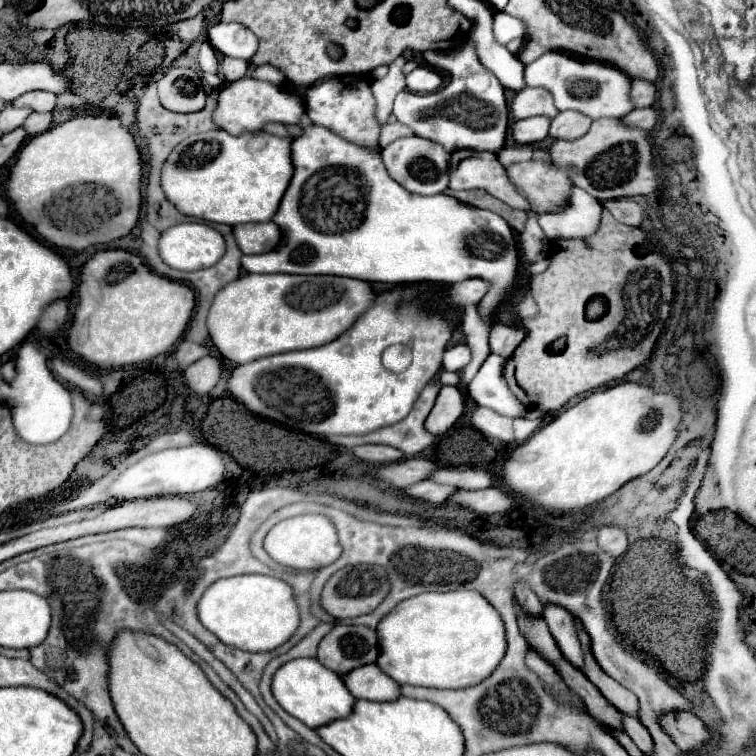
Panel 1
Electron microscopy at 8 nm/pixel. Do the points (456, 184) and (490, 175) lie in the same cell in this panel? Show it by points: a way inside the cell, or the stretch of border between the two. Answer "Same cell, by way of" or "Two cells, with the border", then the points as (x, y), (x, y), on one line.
Same cell, by way of (461, 173)

